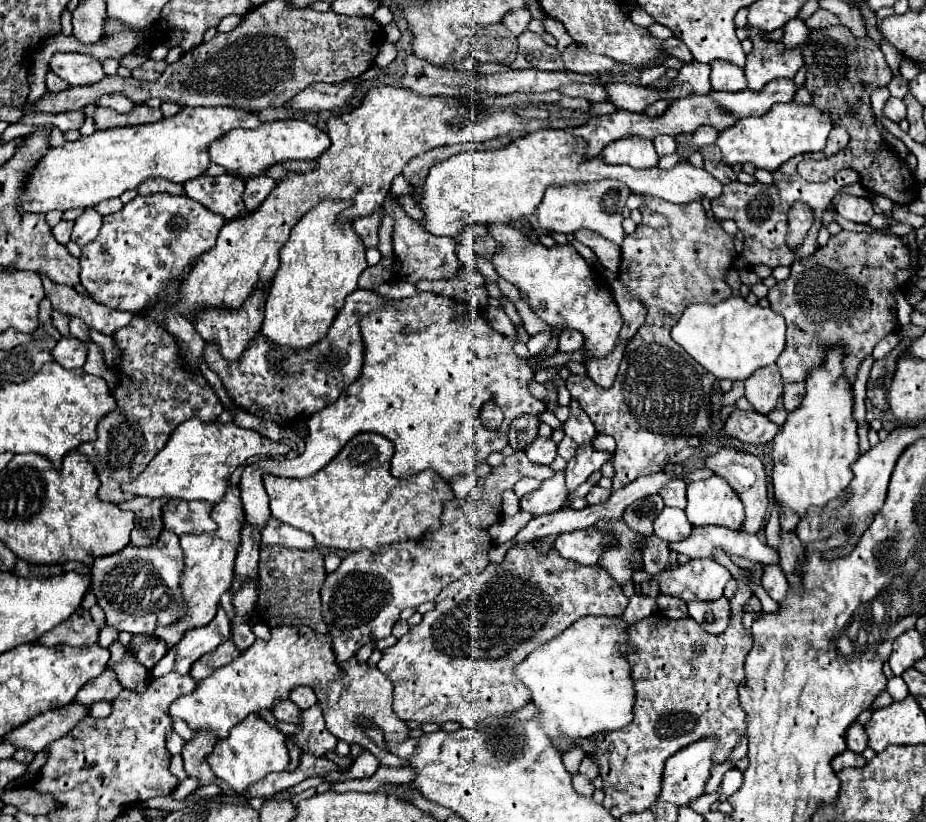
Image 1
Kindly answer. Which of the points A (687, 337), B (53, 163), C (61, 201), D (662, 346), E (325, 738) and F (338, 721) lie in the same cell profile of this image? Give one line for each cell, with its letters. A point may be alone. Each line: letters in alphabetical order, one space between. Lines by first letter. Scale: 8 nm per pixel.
A
B C
D
E
F

